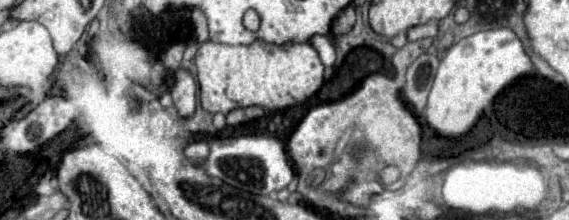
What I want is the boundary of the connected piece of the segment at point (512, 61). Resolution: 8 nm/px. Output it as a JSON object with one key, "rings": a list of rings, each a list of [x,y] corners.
{"rings":[[[498,28],[462,38],[440,62],[426,104],[428,126],[444,138],[456,138],[470,132],[472,126],[480,120],[484,108],[490,106],[494,96],[498,96],[498,92],[502,92],[512,80],[530,72],[530,58],[512,30]]]}

